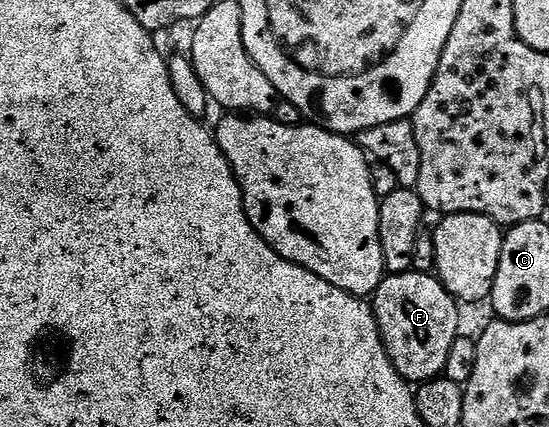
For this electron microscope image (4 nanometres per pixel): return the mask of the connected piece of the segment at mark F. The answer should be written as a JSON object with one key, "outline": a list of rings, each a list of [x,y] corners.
{"outline":[[[415,271],[385,276],[371,298],[370,307],[376,313],[376,327],[382,335],[384,350],[390,355],[392,365],[400,372],[403,380],[409,383],[423,383],[443,374],[446,355],[450,355],[450,347],[456,338],[461,336],[462,329],[460,329],[461,306],[455,297],[448,294],[439,277],[432,273]]]}

